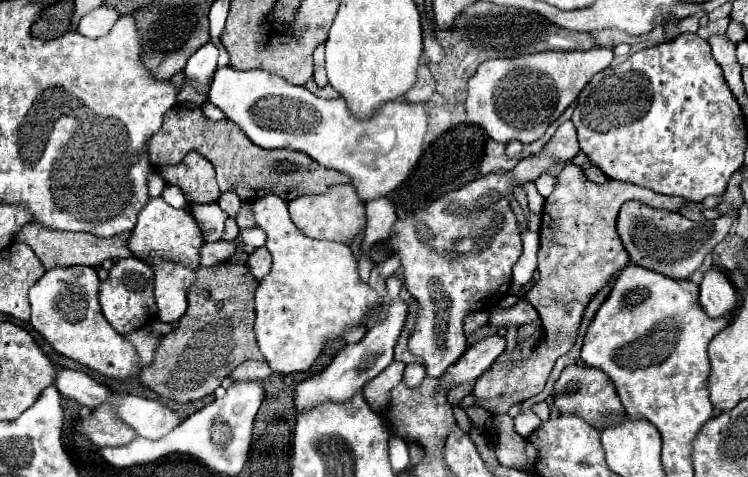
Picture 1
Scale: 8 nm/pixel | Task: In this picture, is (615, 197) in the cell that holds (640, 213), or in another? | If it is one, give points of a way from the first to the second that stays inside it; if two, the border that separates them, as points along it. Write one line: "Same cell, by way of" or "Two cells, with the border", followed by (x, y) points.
Two cells, with the border (631, 264), (630, 255), (626, 248), (624, 248), (622, 239), (617, 233), (617, 217), (622, 204), (637, 200), (651, 208), (680, 211)

